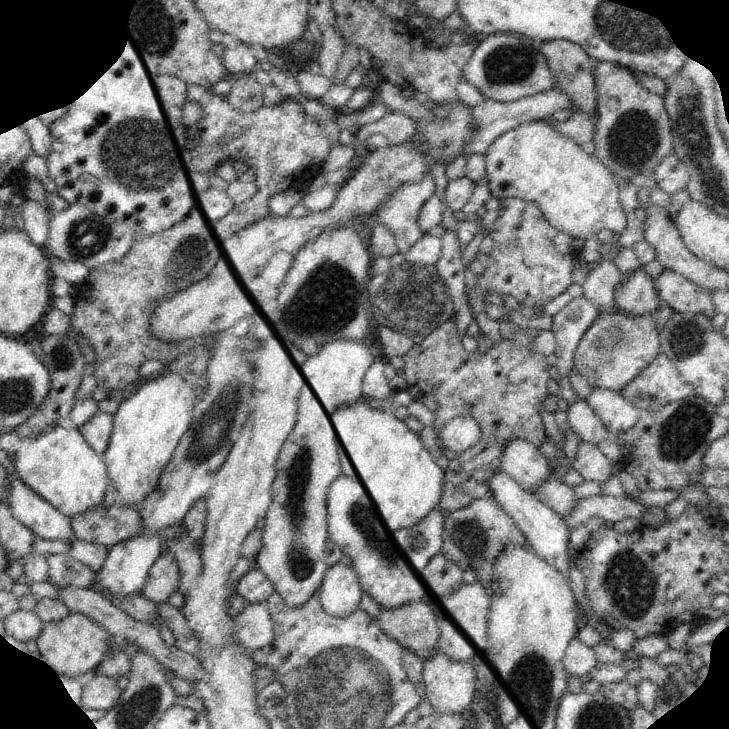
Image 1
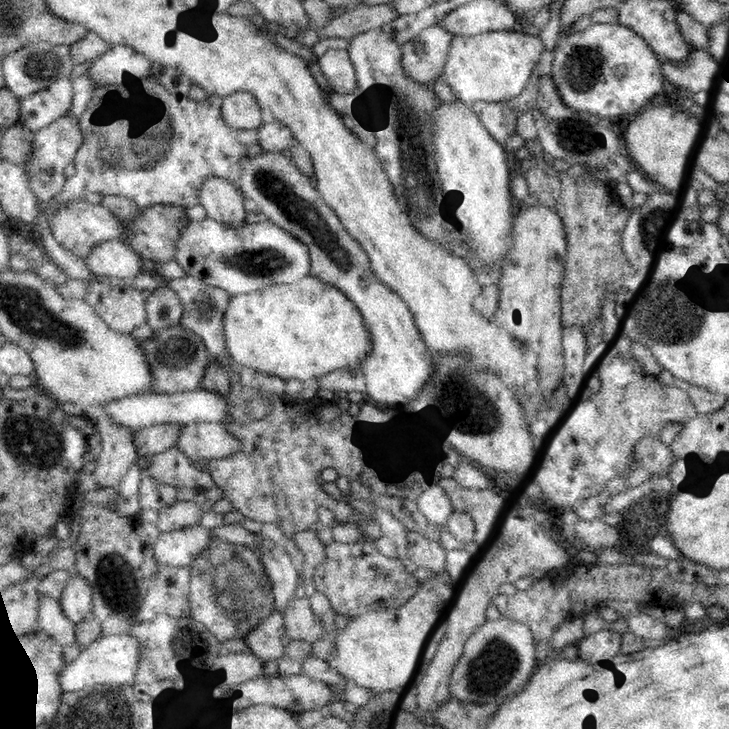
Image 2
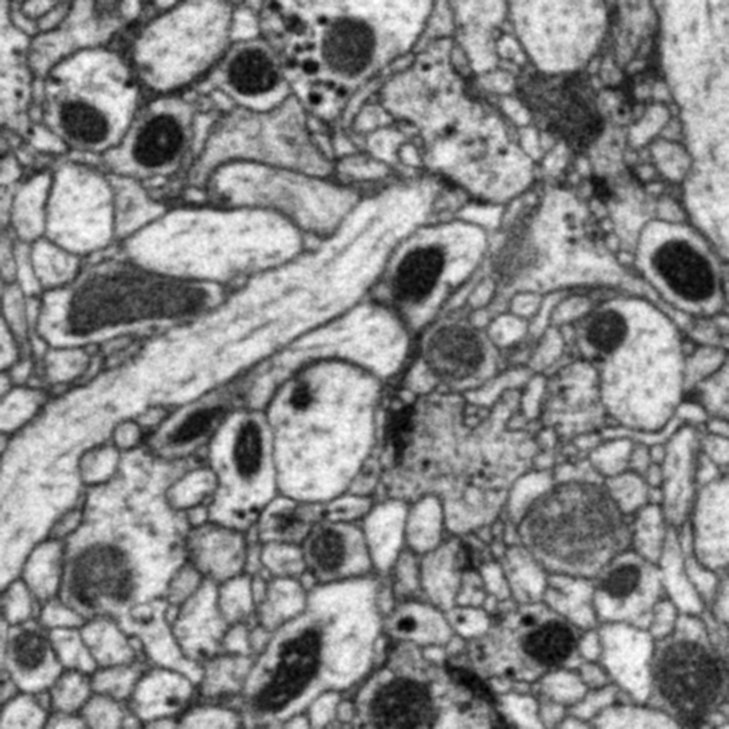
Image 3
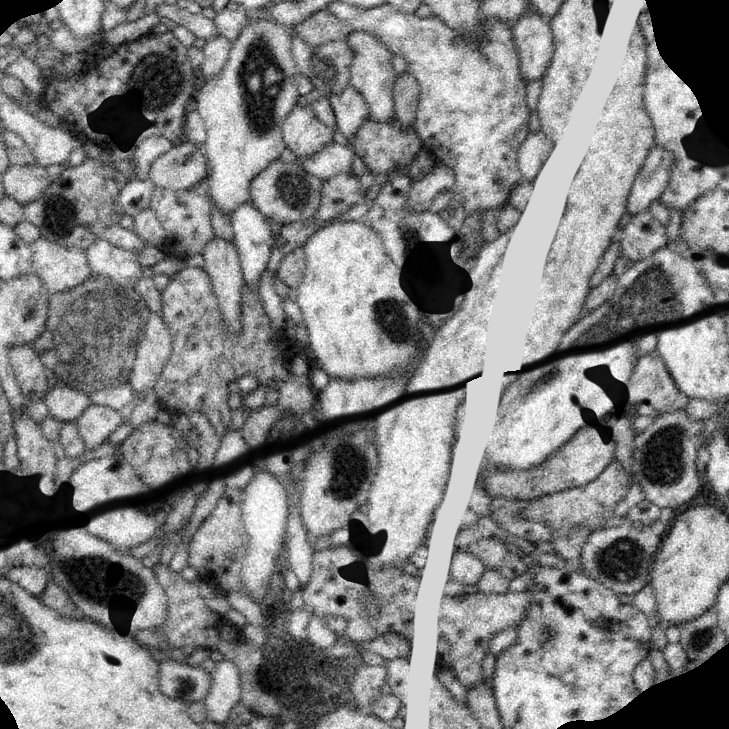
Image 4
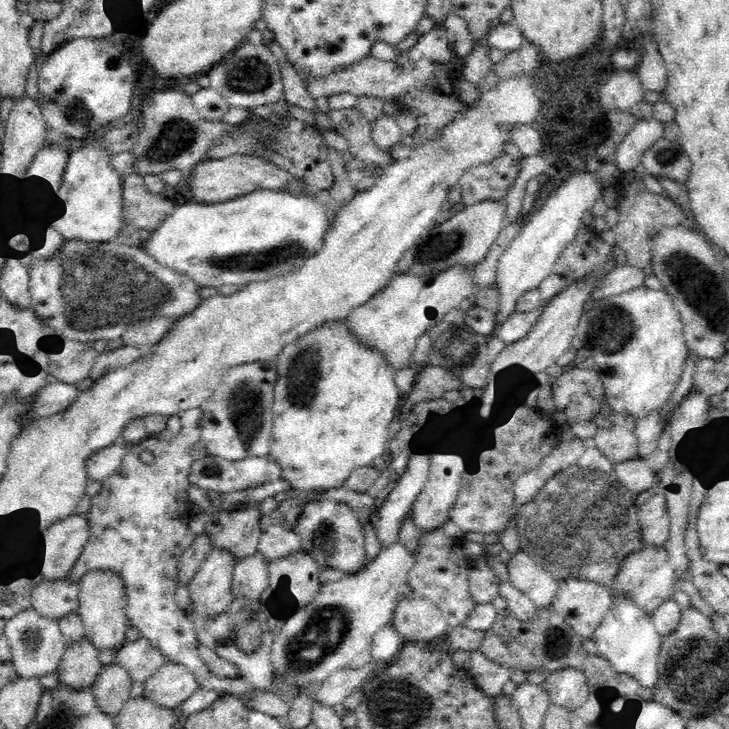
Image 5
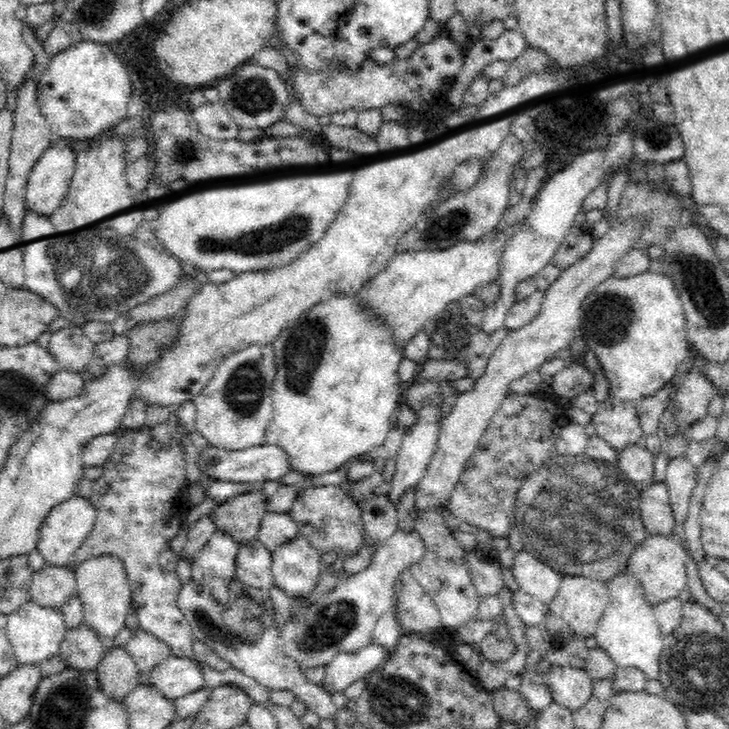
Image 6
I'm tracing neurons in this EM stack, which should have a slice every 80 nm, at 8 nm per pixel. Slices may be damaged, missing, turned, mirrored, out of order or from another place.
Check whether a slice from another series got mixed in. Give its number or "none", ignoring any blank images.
none

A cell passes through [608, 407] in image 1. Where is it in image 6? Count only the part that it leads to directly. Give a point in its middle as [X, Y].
[534, 578]

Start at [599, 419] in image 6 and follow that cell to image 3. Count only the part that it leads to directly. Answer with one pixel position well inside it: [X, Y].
[610, 458]

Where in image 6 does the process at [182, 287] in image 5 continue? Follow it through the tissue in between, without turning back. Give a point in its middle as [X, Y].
[91, 275]

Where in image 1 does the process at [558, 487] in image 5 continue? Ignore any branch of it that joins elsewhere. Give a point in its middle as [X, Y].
[613, 351]

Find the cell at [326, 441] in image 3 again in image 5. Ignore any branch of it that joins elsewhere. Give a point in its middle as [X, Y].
[332, 410]

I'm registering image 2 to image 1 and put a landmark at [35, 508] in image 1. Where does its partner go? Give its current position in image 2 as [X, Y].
[471, 17]

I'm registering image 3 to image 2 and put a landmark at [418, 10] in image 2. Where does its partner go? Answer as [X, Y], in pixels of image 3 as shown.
[14, 279]

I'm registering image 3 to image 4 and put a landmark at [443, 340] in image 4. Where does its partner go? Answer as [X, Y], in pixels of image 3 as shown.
[268, 348]

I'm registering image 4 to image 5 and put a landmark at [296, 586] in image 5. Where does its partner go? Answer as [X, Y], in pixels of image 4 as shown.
[300, 137]

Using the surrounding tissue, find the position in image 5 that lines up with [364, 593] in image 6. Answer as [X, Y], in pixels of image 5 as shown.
[365, 598]

